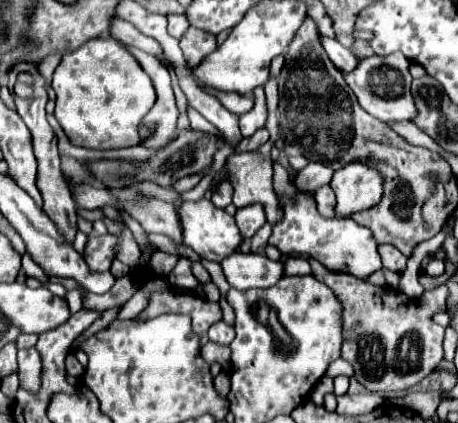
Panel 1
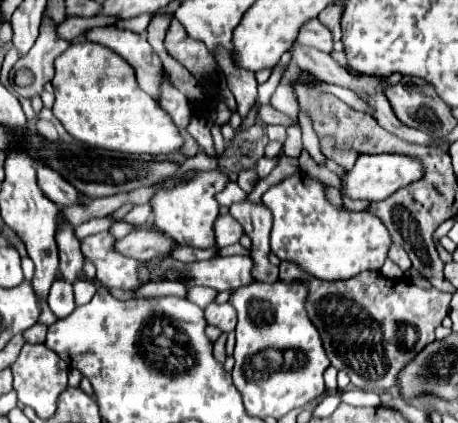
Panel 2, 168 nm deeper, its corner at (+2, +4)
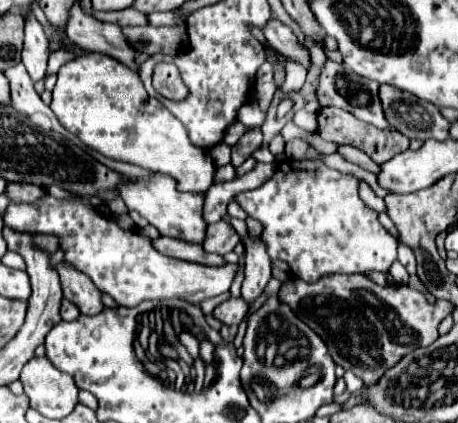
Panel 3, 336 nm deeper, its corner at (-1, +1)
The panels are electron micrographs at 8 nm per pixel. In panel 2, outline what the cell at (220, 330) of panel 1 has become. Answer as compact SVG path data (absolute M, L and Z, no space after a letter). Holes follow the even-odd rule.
M210 303L204 309L204 317L206 317L206 323L208 325L218 327L222 333L230 333L236 327L236 311L228 303L224 303L224 305Z

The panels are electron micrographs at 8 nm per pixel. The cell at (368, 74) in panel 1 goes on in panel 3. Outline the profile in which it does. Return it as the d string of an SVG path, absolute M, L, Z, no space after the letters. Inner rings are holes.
M269 18L269 22L263 26L263 34L277 52L281 52L283 56L293 58L293 60L301 62L305 68L309 68L309 52L305 46L299 46L299 42L289 26L279 22L277 18Z

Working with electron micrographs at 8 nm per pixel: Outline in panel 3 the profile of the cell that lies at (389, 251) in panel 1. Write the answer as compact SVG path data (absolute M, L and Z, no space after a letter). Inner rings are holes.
M399 244L399 258L397 260L407 268L409 274L415 274L415 254L413 254L413 250L409 246Z

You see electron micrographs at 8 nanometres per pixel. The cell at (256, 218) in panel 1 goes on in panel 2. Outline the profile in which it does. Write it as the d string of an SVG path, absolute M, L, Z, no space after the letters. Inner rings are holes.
M230 213L218 217L218 221L216 221L216 241L218 241L218 247L238 243L242 235L244 235L244 229L240 227L240 223Z

